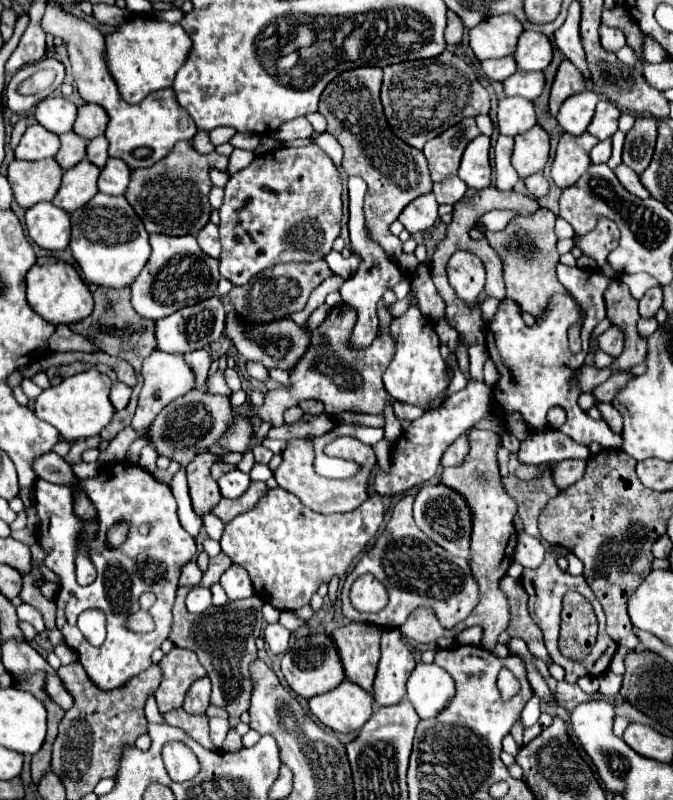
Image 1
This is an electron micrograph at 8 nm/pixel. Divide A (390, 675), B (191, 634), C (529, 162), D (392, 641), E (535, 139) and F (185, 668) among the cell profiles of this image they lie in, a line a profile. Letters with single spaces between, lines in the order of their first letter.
A D
B
C E
F

